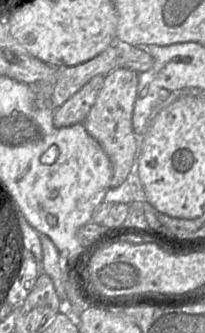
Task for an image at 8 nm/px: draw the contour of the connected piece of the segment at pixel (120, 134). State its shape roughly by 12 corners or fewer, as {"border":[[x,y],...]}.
{"border":[[138,73],[105,75],[84,119],[120,186],[136,151],[132,114]]}

